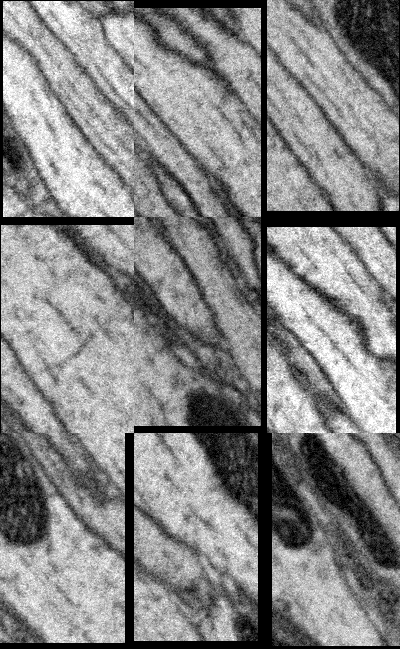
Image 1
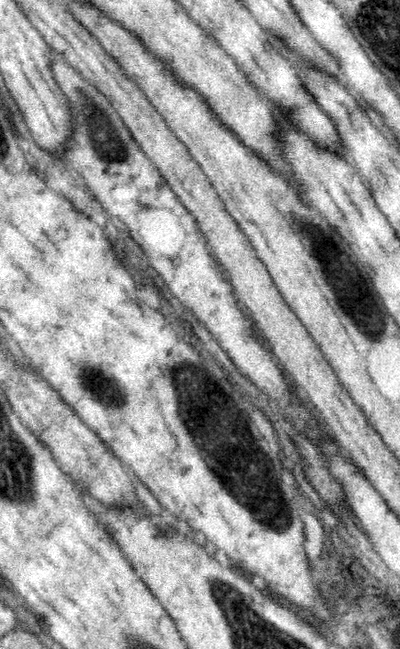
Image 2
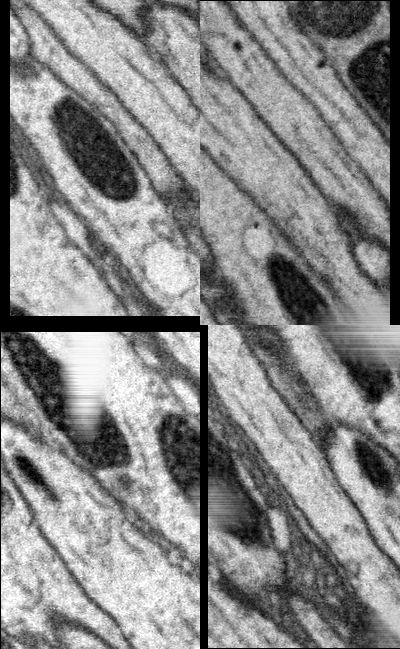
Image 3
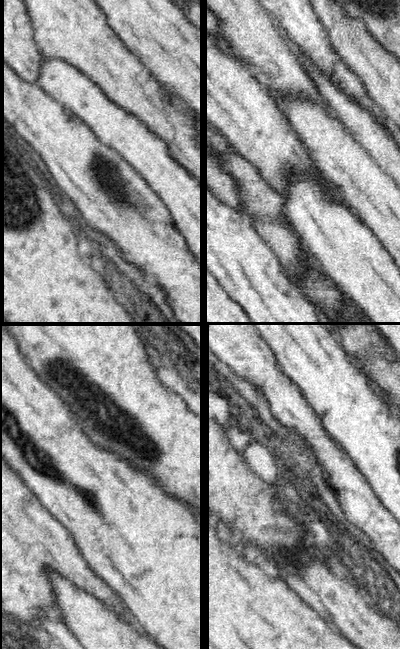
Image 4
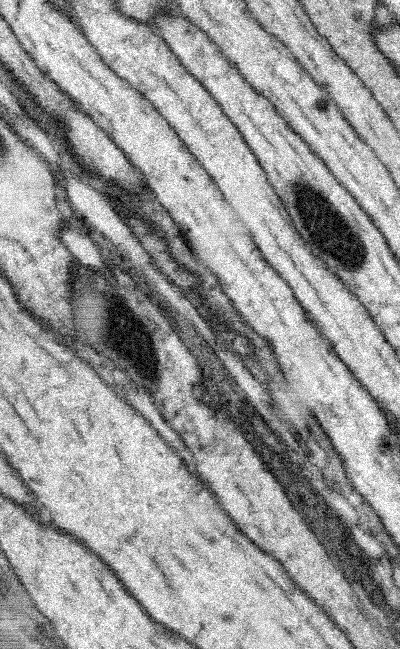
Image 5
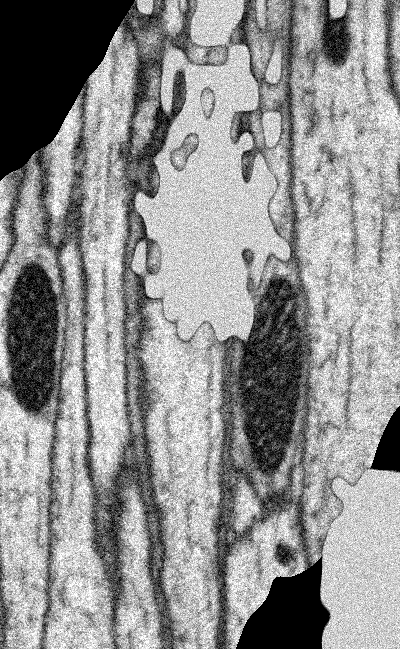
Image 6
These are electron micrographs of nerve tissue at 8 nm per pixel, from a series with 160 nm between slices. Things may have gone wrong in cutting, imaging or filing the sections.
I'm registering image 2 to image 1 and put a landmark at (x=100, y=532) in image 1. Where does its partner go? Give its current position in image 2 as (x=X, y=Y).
(x=97, y=525)

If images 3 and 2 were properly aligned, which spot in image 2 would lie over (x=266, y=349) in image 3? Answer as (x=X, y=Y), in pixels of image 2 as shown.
(x=270, y=302)

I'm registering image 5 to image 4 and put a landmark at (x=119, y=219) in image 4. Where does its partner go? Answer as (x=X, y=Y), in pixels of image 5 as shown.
(x=103, y=189)

